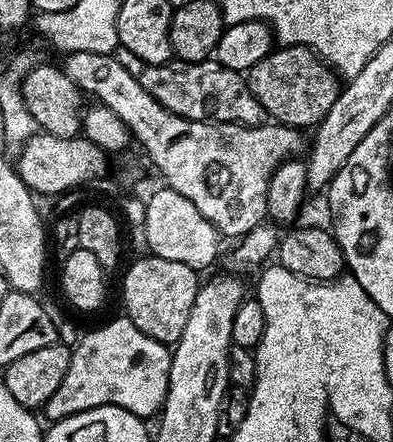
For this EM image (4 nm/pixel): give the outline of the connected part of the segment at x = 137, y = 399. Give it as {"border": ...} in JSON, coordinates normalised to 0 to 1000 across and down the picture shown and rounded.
{"border":[[[331,722],[285,724],[237,751],[216,749],[183,787],[178,837],[168,837],[158,873],[112,912],[109,939],[140,955],[288,914],[359,946],[394,943],[415,925],[427,889],[435,817],[430,781],[361,756]]]}

